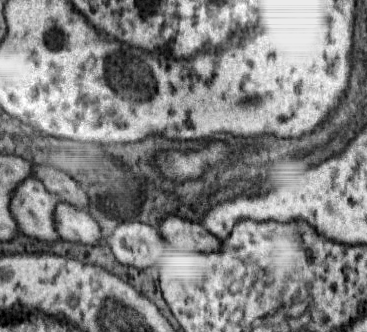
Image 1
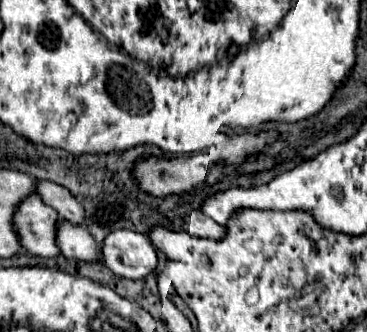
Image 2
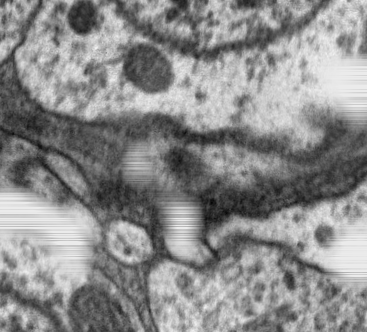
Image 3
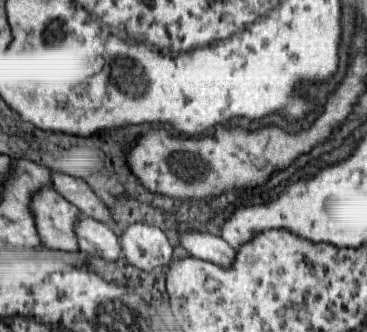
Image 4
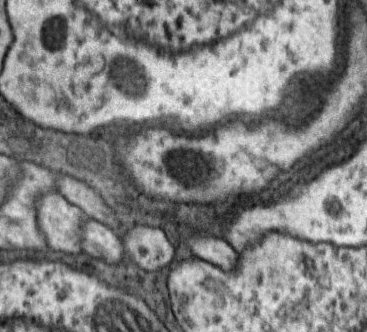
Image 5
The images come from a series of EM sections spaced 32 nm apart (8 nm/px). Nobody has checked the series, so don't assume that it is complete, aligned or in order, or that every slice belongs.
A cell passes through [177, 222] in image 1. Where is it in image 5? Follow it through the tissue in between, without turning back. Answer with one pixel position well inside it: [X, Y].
[218, 252]

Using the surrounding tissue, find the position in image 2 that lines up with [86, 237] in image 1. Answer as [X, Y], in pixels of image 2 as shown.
[77, 249]

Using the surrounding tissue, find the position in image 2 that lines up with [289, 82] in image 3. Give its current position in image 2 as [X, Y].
[278, 57]

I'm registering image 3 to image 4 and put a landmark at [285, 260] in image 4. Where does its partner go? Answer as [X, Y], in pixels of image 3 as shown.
[266, 276]

